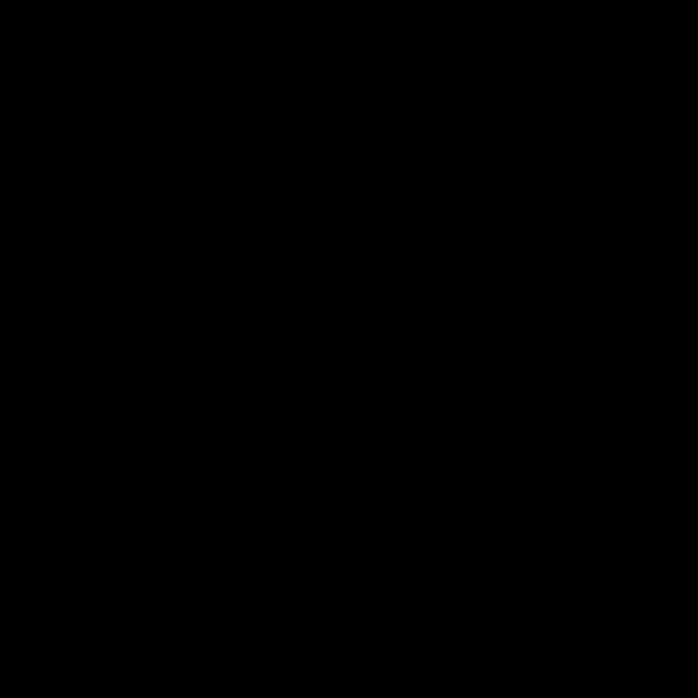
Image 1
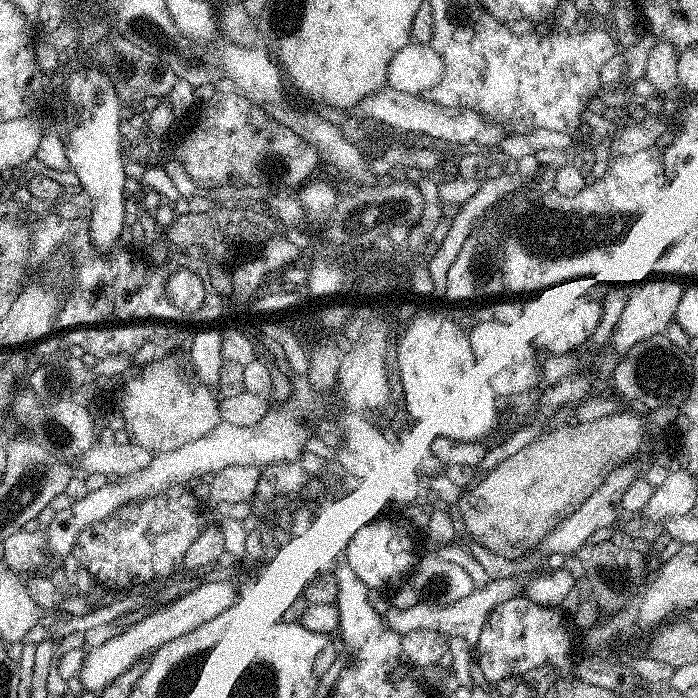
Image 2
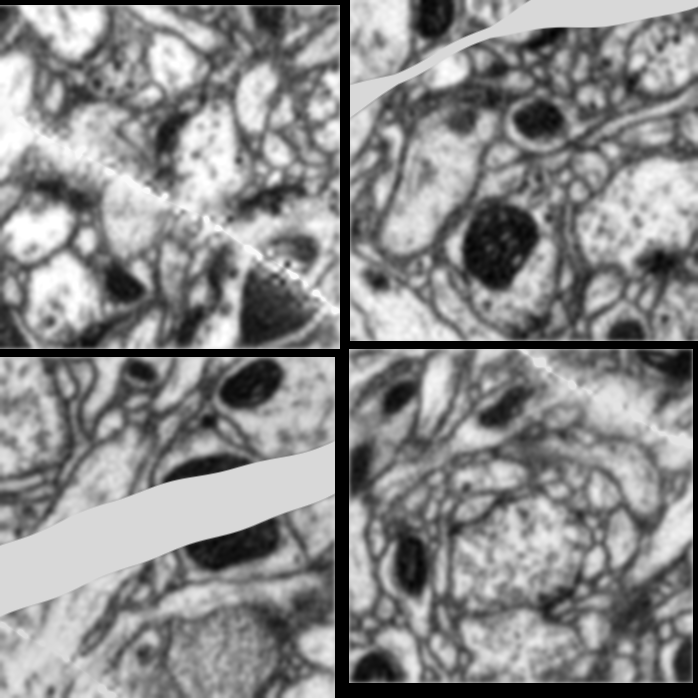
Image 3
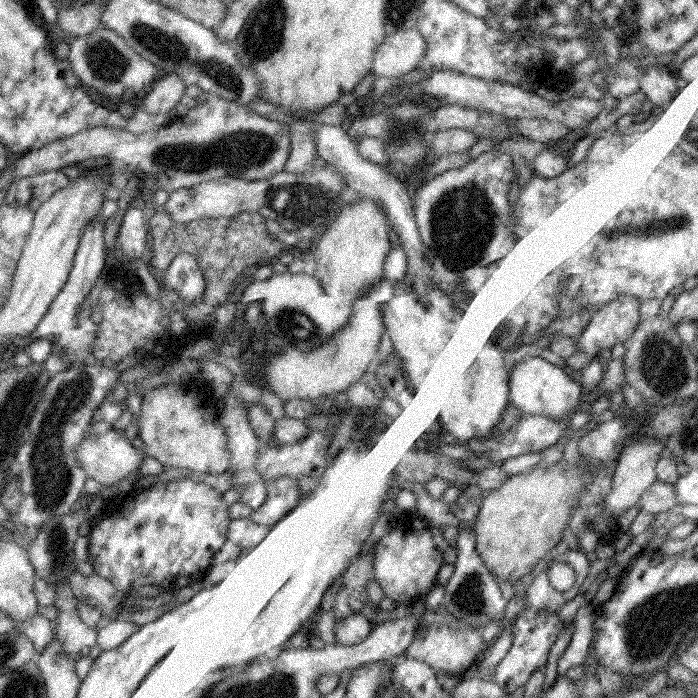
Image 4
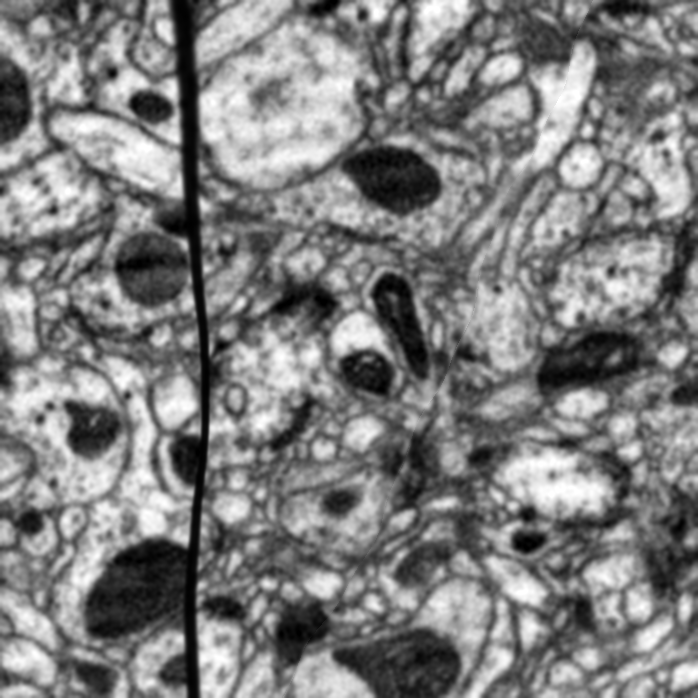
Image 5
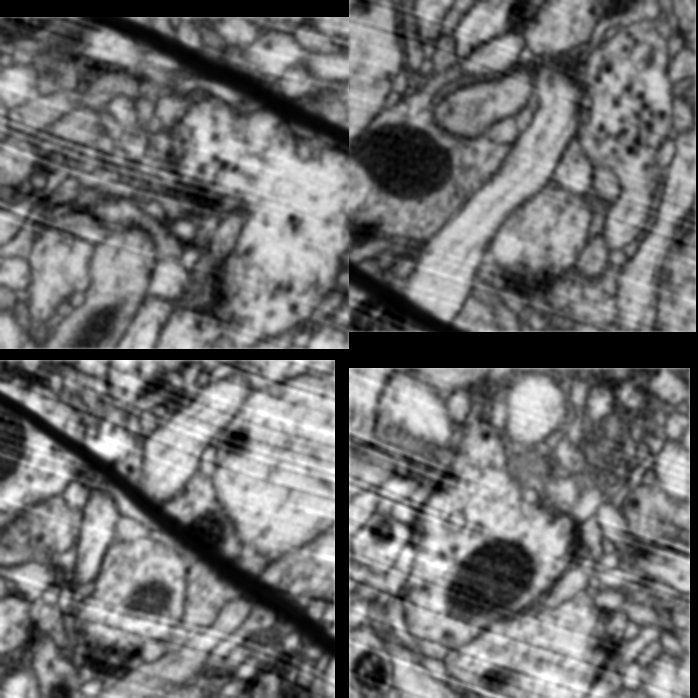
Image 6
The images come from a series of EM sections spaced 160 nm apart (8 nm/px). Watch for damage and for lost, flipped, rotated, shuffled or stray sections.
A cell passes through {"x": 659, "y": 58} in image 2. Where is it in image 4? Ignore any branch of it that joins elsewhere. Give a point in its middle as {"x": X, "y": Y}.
{"x": 658, "y": 84}

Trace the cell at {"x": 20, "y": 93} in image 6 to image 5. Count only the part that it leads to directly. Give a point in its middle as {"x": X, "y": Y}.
{"x": 361, "y": 433}

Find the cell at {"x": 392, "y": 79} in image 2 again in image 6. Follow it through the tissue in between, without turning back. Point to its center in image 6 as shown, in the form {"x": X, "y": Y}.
{"x": 500, "y": 55}

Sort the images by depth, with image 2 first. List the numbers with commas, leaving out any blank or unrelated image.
2, 4, 3, 6, 5

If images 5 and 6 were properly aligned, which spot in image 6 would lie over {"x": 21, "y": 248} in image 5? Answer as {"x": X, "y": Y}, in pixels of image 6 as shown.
{"x": 12, "y": 584}

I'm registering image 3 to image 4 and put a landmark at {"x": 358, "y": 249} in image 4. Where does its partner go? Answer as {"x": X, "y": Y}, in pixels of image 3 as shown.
{"x": 386, "y": 268}

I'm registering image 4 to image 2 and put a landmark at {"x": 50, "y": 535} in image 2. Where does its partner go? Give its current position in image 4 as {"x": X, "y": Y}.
{"x": 66, "y": 545}

